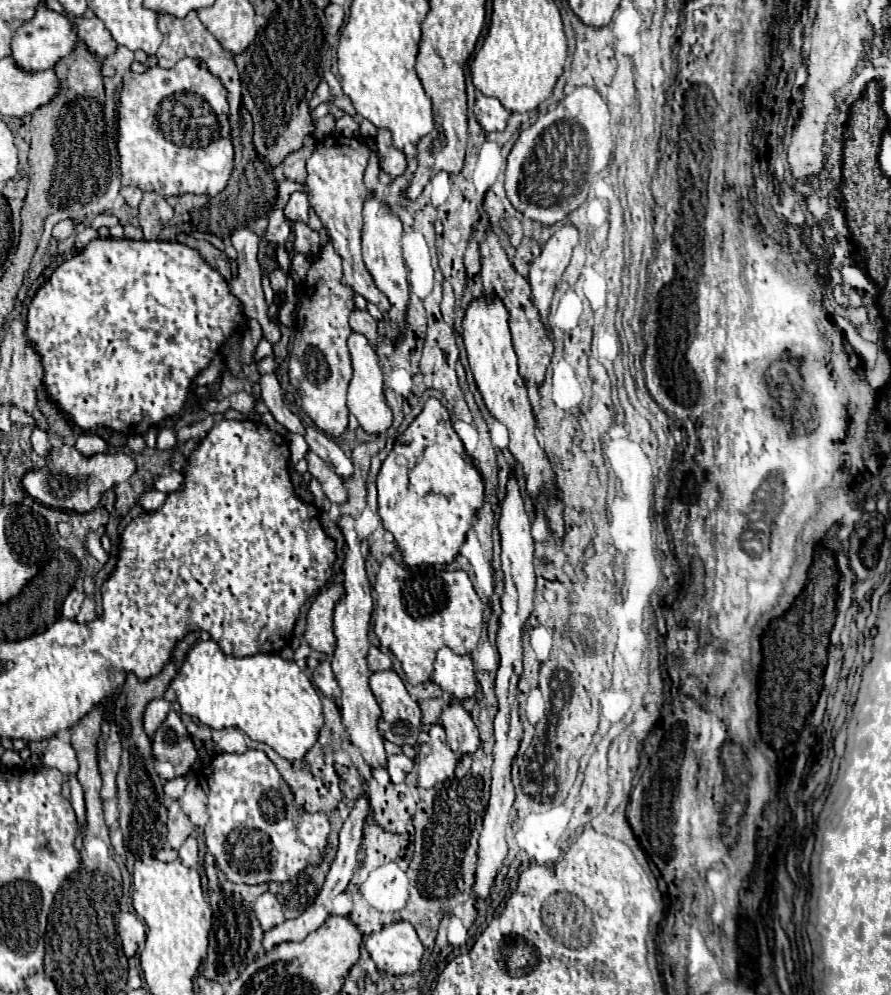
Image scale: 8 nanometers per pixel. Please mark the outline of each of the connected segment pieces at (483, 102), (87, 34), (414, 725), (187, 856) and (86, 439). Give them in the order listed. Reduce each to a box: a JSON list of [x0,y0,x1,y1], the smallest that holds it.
[[473,96,509,132],[73,18,117,56],[369,670,421,746],[179,834,197,868],[75,434,107,456]]

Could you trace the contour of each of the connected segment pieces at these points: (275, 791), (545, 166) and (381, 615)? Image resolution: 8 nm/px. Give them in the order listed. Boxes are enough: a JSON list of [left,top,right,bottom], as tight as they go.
[[199,752,329,882],[507,86,611,226],[375,556,483,684]]

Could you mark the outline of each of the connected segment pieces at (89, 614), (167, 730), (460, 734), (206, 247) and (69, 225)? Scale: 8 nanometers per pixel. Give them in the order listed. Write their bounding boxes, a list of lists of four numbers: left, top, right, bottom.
[[77,596,97,622],[151,710,197,782],[441,700,481,760],[175,234,232,282],[53,220,75,242]]

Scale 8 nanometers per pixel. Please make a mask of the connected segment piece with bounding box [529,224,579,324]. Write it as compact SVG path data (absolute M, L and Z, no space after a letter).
M563 224L543 246L539 258L533 262L529 272L529 282L533 290L533 304L541 312L541 318L547 324L551 296L555 284L561 280L561 274L569 266L573 246L579 242L579 232L573 224Z

